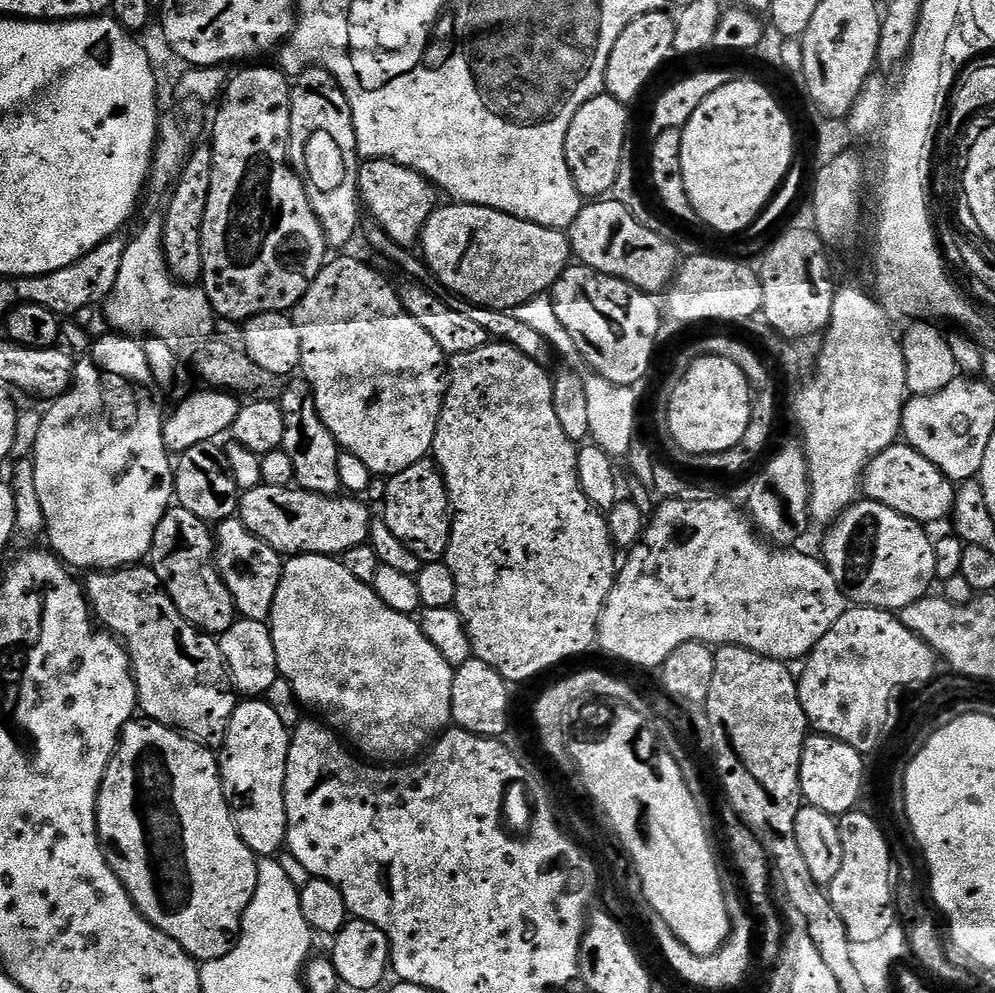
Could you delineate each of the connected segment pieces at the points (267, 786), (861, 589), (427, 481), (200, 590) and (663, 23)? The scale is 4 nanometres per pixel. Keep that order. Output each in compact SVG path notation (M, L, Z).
M244 698L227 722L222 737L224 749L218 752L220 781L234 826L242 842L260 858L275 857L288 839L284 783L289 739L290 729L282 726L267 699Z
M867 498L857 499L856 503L852 504L843 512L836 521L827 529L828 532L824 536L824 553L822 553L822 559L824 565L830 570L830 574L834 574L834 582L838 582L838 586L842 590L842 594L853 605L863 606L865 608L883 608L893 614L899 613L900 609L910 606L910 602L918 602L922 597L929 595L930 589L928 588L932 584L932 580L937 579L935 572L935 546L933 537L928 537L926 533L925 525L916 520L910 519L910 517L904 517L900 513L896 513L894 510L890 510L890 506L882 506L878 502Z
M425 458L414 462L414 466L406 466L406 470L391 477L387 484L382 519L394 530L394 538L398 538L406 550L414 550L421 562L443 561L452 533L453 513L448 502L448 488L435 459Z
M179 506L169 507L154 530L150 567L180 613L200 631L219 634L238 618L235 602L216 566L216 541L207 523Z
M667 11L642 14L642 18L634 18L622 34L618 34L618 42L614 42L614 50L610 50L610 62L606 66L604 86L607 95L614 97L626 106L631 100L640 96L640 91L652 80L652 75L667 62L673 59L675 19Z

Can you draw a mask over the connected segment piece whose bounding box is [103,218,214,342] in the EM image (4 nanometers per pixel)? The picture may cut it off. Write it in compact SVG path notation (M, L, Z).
M160 218L146 221L140 233L125 243L118 282L103 308L104 316L112 327L109 329L133 338L145 336L177 342L213 335L212 303L203 287L181 284L170 274L164 257L164 221Z

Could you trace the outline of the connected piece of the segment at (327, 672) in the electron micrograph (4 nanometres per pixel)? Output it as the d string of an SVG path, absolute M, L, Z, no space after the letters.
M303 555L291 557L283 565L280 585L273 600L270 627L274 638L274 650L278 654L280 676L288 680L290 686L294 686L294 694L300 699L301 705L308 707L309 704L310 707L317 708L321 712L319 715L361 757L372 762L379 762L384 766L396 766L401 762L411 761L413 758L419 757L449 727L452 719L450 694L452 693L453 665L448 664L446 658L442 658L442 654L438 654L438 650L434 650L434 646L430 646L426 634L422 634L419 623L413 617L398 614L398 610L390 610L390 606L386 606L386 602L382 602L382 598L378 598L378 594L372 586L358 582L358 578L354 578L354 574L350 574L350 570L346 570L346 566L339 559L331 556Z

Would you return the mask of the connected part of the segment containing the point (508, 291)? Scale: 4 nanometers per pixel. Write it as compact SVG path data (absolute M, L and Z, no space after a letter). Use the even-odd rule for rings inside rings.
M441 203L430 214L418 244L419 247L424 247L422 259L433 277L462 300L480 305L482 308L514 310L530 298L545 295L570 267L574 253L569 237L561 229L538 226L534 222L519 220L486 206L447 203Z

